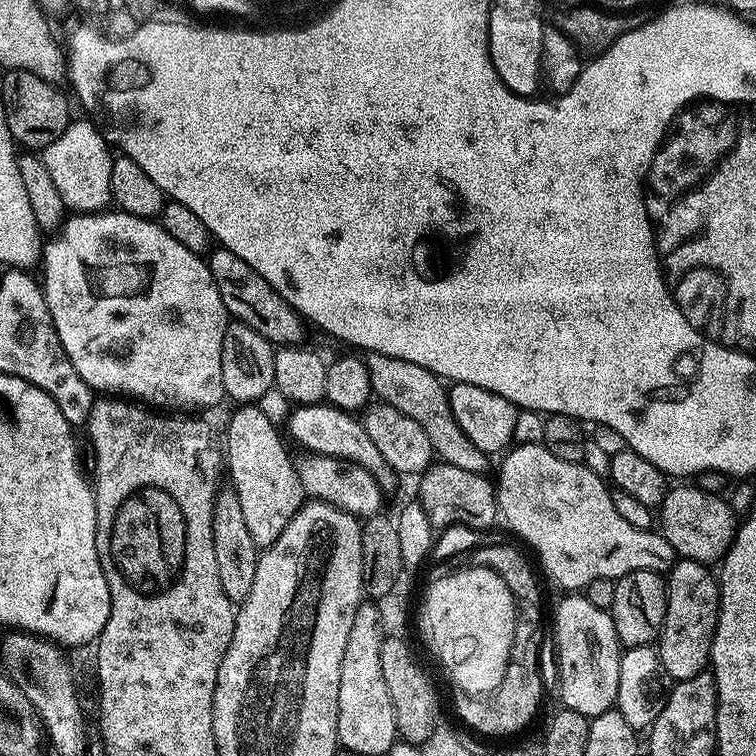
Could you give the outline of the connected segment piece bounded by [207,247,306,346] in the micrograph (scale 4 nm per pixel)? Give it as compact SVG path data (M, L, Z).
M217 247L207 257L207 262L218 286L218 294L233 321L250 326L250 330L258 330L258 334L262 334L262 338L269 340L273 346L300 346L305 343L304 317L280 297L278 290L274 290L274 286L270 286L270 282L266 282L266 278L262 278L254 266L246 266L238 254L221 247Z

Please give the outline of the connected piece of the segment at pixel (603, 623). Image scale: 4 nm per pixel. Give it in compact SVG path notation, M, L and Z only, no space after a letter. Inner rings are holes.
M568 594L556 608L552 624L556 627L556 660L560 663L560 701L563 707L586 717L613 711L618 698L618 666L622 645L609 610L598 610L582 594Z

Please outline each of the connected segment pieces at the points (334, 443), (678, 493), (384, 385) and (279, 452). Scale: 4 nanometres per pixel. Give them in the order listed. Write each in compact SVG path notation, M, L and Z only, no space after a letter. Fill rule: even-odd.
M327 402L306 404L297 407L286 421L286 432L302 444L308 452L318 452L321 456L336 456L339 460L347 460L349 464L357 464L366 469L374 477L381 493L388 494L396 488L398 473L382 458L378 446L370 442L370 434L366 434L363 423L353 413L334 408Z
M692 482L681 484L684 484L681 488L669 487L666 498L660 504L659 531L666 538L666 542L674 546L677 557L693 560L699 564L715 565L723 561L733 538L736 537L737 513L723 495L702 490Z
M377 352L367 353L364 361L367 366L371 393L379 401L394 406L396 410L401 410L406 417L418 422L418 426L422 427L426 438L430 441L435 457L441 463L457 466L460 470L468 470L480 475L488 470L486 468L488 460L490 460L489 455L478 450L462 434L462 428L454 418L453 410L450 409L447 387L438 376L426 370L425 367Z
M240 406L237 408L240 409L228 420L226 468L228 464L228 472L232 475L230 484L236 489L238 502L242 502L242 515L246 517L246 526L250 530L250 538L254 538L257 549L263 550L269 548L276 541L278 534L282 534L282 530L286 530L290 518L294 518L297 510L304 507L306 497L302 482L296 473L294 456L288 453L288 448L284 445L285 437L282 435L281 429L272 424L270 418L266 418L257 406Z

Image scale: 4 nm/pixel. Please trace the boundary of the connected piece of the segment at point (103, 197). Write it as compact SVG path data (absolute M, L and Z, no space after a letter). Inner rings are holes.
M73 119L66 130L62 130L62 134L58 134L58 138L54 138L54 142L50 142L50 146L42 150L46 170L50 170L50 178L58 189L65 209L72 214L103 212L113 203L113 149L103 131L91 119L83 119Z

